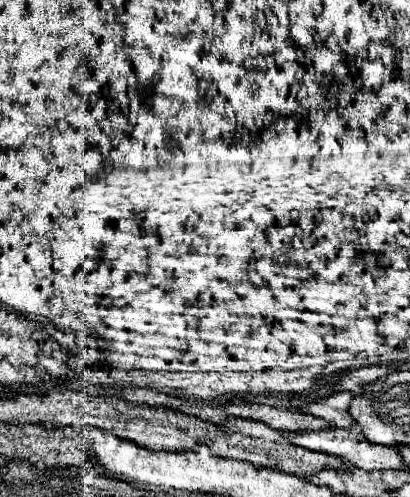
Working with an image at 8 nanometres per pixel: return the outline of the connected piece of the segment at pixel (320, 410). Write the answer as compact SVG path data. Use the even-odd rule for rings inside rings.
M339 392L329 396L327 400L311 402L307 408L301 408L301 412L319 416L337 428L349 428L355 424L355 418L349 414L351 400L353 400L351 392Z

